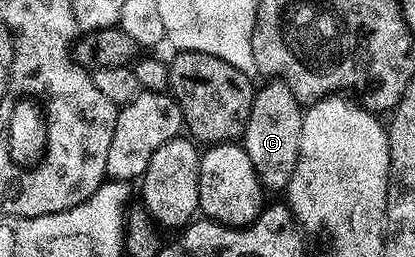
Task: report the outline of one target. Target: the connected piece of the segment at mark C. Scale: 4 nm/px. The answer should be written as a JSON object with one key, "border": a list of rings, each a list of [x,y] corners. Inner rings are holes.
{"border":[[[269,80],[266,86],[256,91],[251,104],[250,118],[247,120],[243,135],[243,145],[247,156],[251,156],[251,164],[255,168],[257,178],[266,191],[288,191],[289,181],[295,172],[295,164],[299,160],[299,140],[301,139],[302,103],[282,82]]]}

